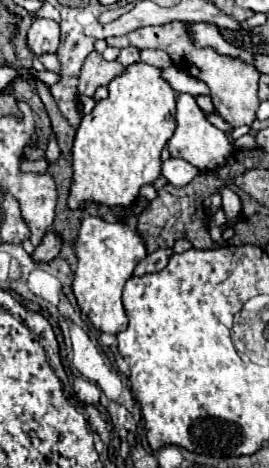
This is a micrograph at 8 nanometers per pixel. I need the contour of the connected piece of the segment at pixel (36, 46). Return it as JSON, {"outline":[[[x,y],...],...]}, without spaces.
{"outline":[[[34,19],[26,37],[28,37],[30,51],[36,57],[44,53],[56,53],[60,41],[60,27],[56,21],[50,19]]]}

